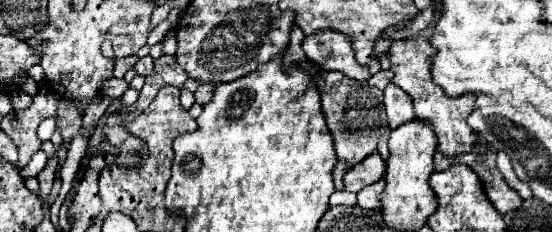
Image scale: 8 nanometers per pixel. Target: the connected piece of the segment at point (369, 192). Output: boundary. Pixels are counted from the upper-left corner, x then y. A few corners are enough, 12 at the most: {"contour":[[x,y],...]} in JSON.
{"contour":[[384,180],[358,192],[358,206],[364,210],[380,208]]}

